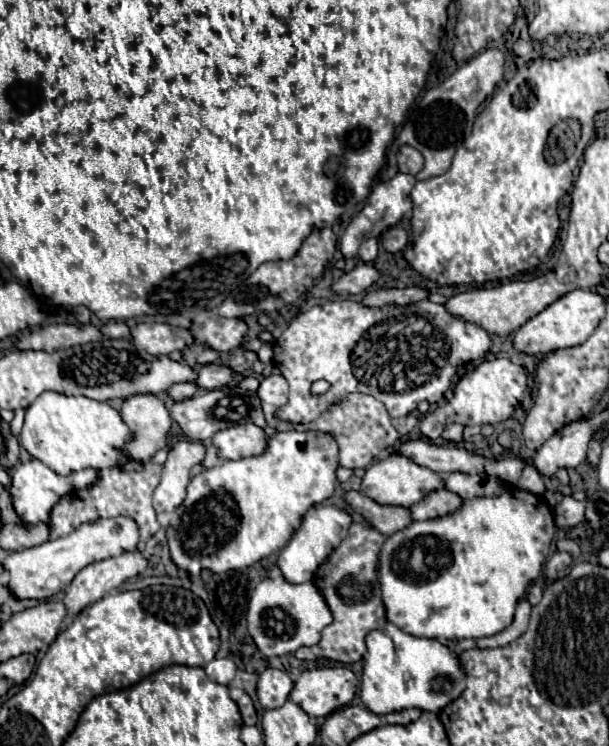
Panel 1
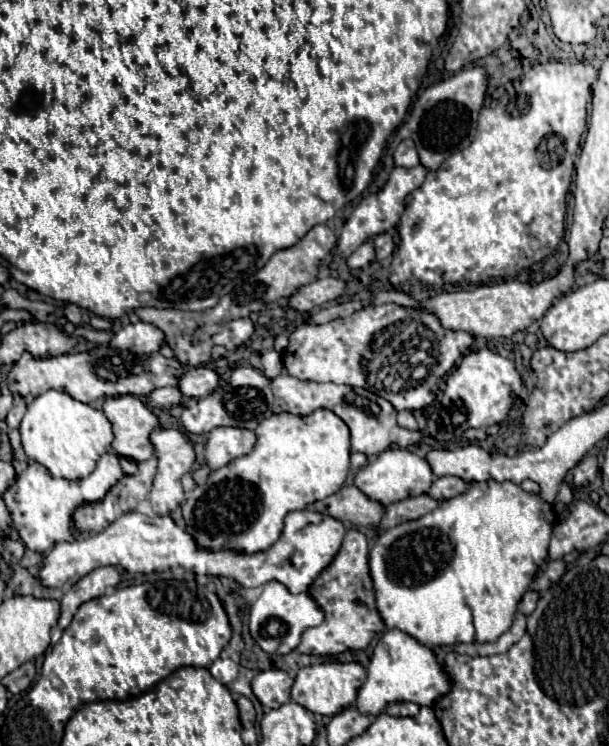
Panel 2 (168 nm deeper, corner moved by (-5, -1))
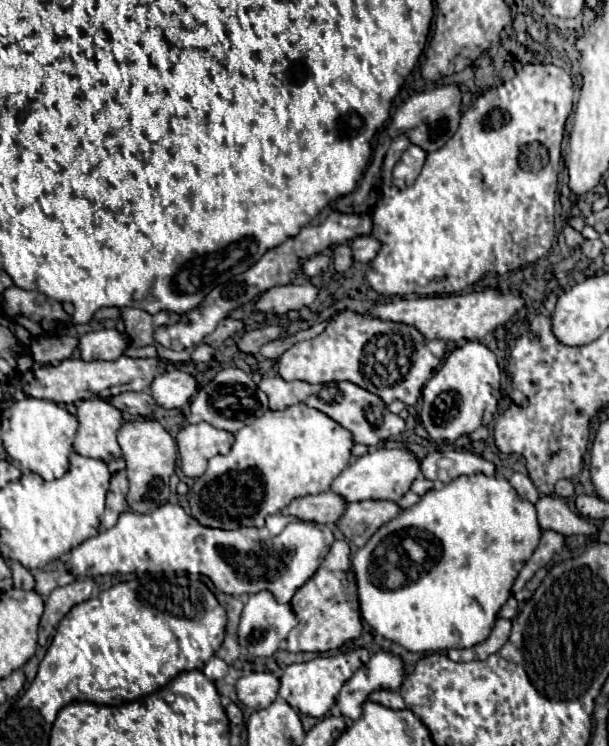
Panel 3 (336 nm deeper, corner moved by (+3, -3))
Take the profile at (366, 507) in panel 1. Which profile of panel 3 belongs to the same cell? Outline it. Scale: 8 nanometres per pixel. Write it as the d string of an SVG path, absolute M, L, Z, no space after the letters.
M328 490L316 496L298 498L286 510L290 516L298 520L308 520L318 524L338 524L338 520L346 512L346 500L336 492Z

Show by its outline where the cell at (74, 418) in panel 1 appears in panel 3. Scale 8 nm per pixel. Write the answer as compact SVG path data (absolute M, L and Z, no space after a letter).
M22 398L16 400L2 414L2 440L6 452L24 468L40 474L44 480L62 478L68 472L76 430L78 430L78 418L50 400Z

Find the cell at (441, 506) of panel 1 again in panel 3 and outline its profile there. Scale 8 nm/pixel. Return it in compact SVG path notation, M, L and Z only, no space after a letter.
M386 500L354 502L348 504L342 520L338 522L338 528L342 530L348 542L360 548L370 540L370 536L382 524L394 520L400 512L404 512L404 508L400 508L396 502L386 502Z

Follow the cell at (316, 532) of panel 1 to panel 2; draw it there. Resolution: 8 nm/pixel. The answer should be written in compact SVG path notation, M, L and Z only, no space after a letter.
M310 508L290 512L284 518L284 530L278 538L278 542L274 546L270 546L270 550L262 550L258 554L238 554L234 550L202 550L194 538L190 538L190 534L186 534L186 528L176 524L170 516L144 516L140 512L128 512L122 514L116 522L112 522L106 530L94 534L94 536L86 536L86 538L78 538L74 542L60 542L56 544L42 562L42 570L40 570L40 580L46 586L52 588L62 588L64 584L76 584L80 578L84 578L86 574L90 574L92 570L100 568L100 566L116 566L122 570L128 570L132 574L142 572L162 572L172 570L172 568L186 568L186 570L194 570L197 574L210 574L210 576L224 576L230 580L236 580L238 584L242 584L244 588L256 588L262 586L270 580L278 580L282 582L292 594L300 594L306 592L310 588L310 584L314 582L314 578L334 560L336 552L342 546L346 528L340 520L320 514Z

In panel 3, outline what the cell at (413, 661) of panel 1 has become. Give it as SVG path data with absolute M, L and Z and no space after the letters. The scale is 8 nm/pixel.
M378 650L342 686L336 700L340 712L350 720L358 720L362 716L362 704L366 698L378 690L400 690L404 674L404 662L398 654L392 650Z

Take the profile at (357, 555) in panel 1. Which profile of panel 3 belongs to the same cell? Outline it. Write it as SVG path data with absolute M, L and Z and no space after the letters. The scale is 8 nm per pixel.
M334 540L326 560L318 572L294 594L290 602L298 616L298 626L290 630L286 640L288 652L328 652L340 648L346 640L354 640L362 634L360 604L356 592L356 576L350 564L350 546L346 540Z

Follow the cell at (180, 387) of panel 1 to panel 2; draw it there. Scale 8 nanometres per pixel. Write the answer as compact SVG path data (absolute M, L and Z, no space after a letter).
M158 388L158 390L152 390L144 400L146 400L148 408L156 410L156 406L158 406L160 410L170 410L172 406L180 404L182 394L178 388Z

